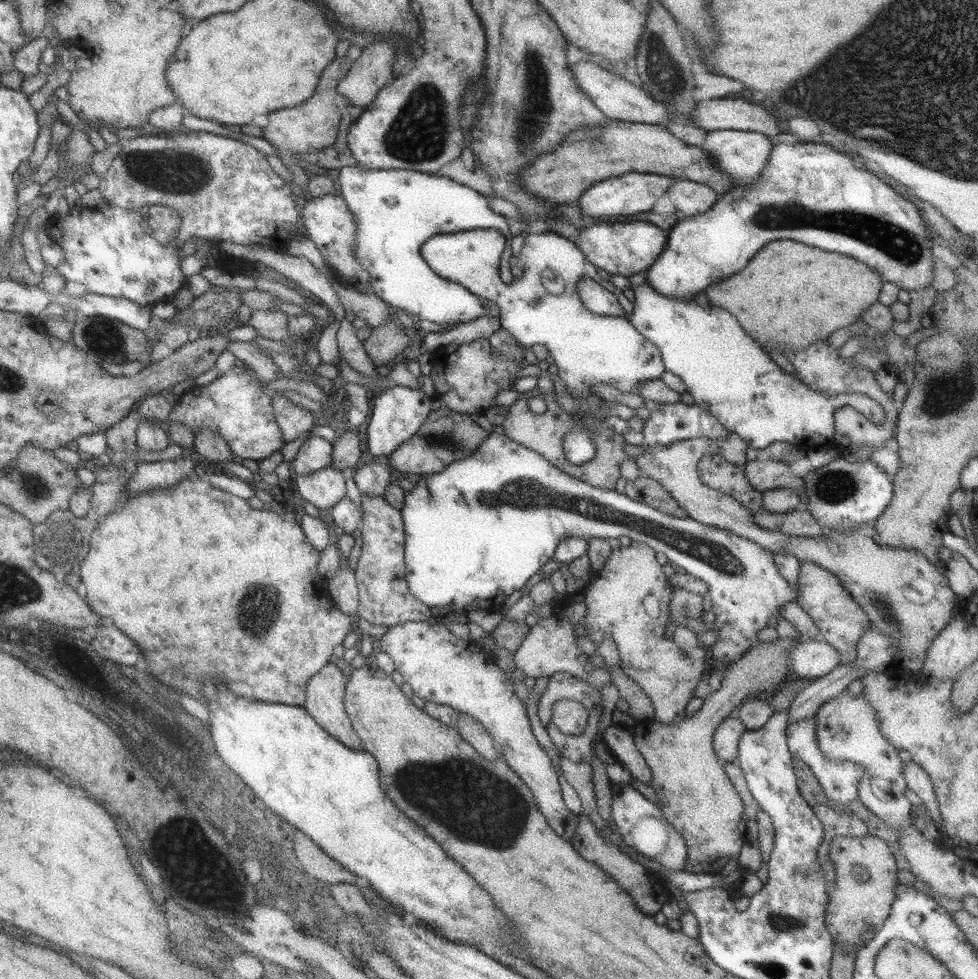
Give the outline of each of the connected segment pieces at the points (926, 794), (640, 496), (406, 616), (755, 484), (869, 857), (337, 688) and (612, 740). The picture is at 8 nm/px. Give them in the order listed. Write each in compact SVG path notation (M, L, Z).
M909 761L908 763L904 763L903 778L906 782L906 787L913 791L927 807L928 816L937 823L939 830L943 830L936 796L927 772L919 764Z
M638 476L632 481L625 483L623 494L631 500L646 504L663 514L675 514L678 504L671 498L671 495L655 480Z
M382 495L360 496L363 514L361 519L361 540L362 548L354 569L354 577L357 585L358 604L356 616L363 618L369 624L375 626L395 626L404 622L421 622L429 618L429 607L420 603L414 596L411 596L407 582L405 582L404 564L404 525L399 509L392 507L385 501Z
M770 459L767 462L753 460L743 465L743 473L751 488L760 493L776 488L792 489L799 492L804 504L807 495L803 495L803 481L795 480L795 475L789 469L789 465L790 461L787 459Z
M873 835L862 837L835 836L829 842L829 858L835 868L835 880L833 887L828 890L829 900L825 909L825 927L831 935L832 945L839 947L841 951L853 949L855 941L859 941L859 935L867 931L869 927L877 928L883 924L891 908L892 900L895 900L895 886L898 886L896 876L896 863L890 848L884 840Z
M332 660L305 683L305 699L303 699L302 707L325 732L335 737L335 740L338 740L347 748L362 750L363 744L361 744L361 740L359 740L354 728L351 726L347 714L345 714L343 693L345 693L345 677Z
M609 725L601 732L601 736L602 742L606 744L615 761L627 768L633 778L649 784L651 770L638 754L635 743L631 740L631 733Z

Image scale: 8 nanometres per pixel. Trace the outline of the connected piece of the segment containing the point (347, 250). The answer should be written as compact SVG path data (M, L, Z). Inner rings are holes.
M339 192L328 193L320 197L312 197L307 195L301 206L299 214L303 227L308 232L307 236L315 247L321 253L323 260L330 268L330 272L334 272L338 276L341 286L345 289L353 289L363 294L373 292L371 284L369 284L369 274L367 270L355 260L353 254L353 237L355 237L355 220L353 214L349 212L343 197Z

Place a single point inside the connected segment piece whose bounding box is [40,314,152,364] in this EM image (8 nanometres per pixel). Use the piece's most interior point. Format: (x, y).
(110, 340)

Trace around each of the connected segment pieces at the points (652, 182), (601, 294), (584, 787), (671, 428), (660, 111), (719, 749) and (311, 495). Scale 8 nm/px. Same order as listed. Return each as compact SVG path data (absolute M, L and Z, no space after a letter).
M628 172L627 174L622 174L619 177L610 177L606 180L597 182L589 188L585 188L581 192L581 196L575 201L577 206L583 210L583 213L589 214L589 216L617 216L617 214L635 214L635 212L647 212L651 210L655 200L659 198L663 193L665 193L671 184L674 184L677 180L685 180L673 178L671 176L659 176L658 174L651 173L638 173L638 172Z
M585 276L577 279L575 292L577 292L583 308L587 308L595 314L603 314L603 316L625 316L627 318L627 313L623 311L623 307L618 303L615 295L593 279Z
M558 756L561 774L577 793L583 813L586 814L595 810L595 795L591 783L592 771L589 762L573 762L563 756Z
M678 401L677 403L659 403L659 406L659 410L651 411L649 418L645 420L642 431L643 446L665 447L680 442L679 440L691 438L709 438L718 443L729 433L707 410L702 410L695 404L686 406Z
M585 61L569 66L569 71L573 73L573 79L577 81L579 89L585 93L591 102L608 119L615 121L640 122L643 124L663 125L667 120L667 105L656 101L642 86L631 84L617 74L611 74L607 70L600 68L593 62Z
M738 718L723 719L713 731L712 744L715 756L724 762L736 762L739 737L745 729L747 728Z
M326 466L303 476L297 474L294 479L295 486L303 500L317 509L328 509L345 497L346 474L343 470Z

